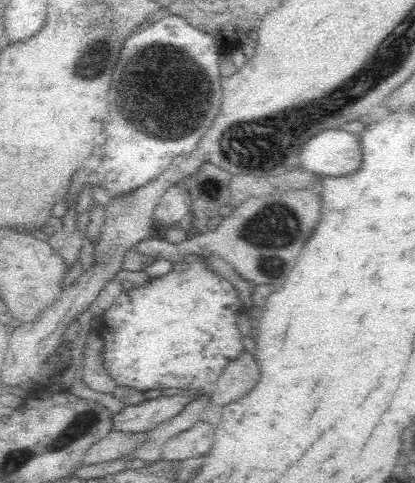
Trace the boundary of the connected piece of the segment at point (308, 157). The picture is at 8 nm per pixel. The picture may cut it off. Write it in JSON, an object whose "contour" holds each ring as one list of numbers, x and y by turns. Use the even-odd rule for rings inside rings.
{"contour":[[322,130,304,144,300,162,306,170,326,176,356,172,360,164,358,138,344,130]]}

